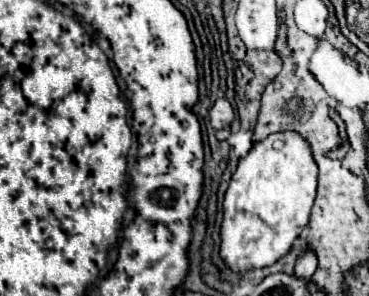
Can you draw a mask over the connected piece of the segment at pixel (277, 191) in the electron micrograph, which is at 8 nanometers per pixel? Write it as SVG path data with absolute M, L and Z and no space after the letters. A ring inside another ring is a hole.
M292 131L268 135L264 141L254 143L250 153L238 161L238 167L230 179L230 185L224 193L224 217L220 225L220 259L234 273L244 273L250 269L262 269L274 265L284 257L300 231L308 225L310 209L316 197L318 167L312 159L310 145Z

